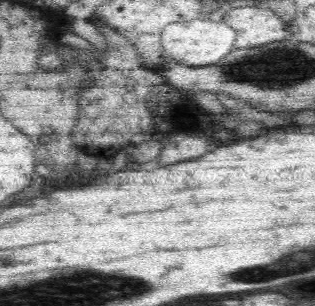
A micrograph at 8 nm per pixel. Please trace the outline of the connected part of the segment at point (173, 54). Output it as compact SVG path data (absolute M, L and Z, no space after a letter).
M206 18L171 23L163 28L161 44L168 58L188 67L216 65L235 48L237 33L224 22L214 22Z

